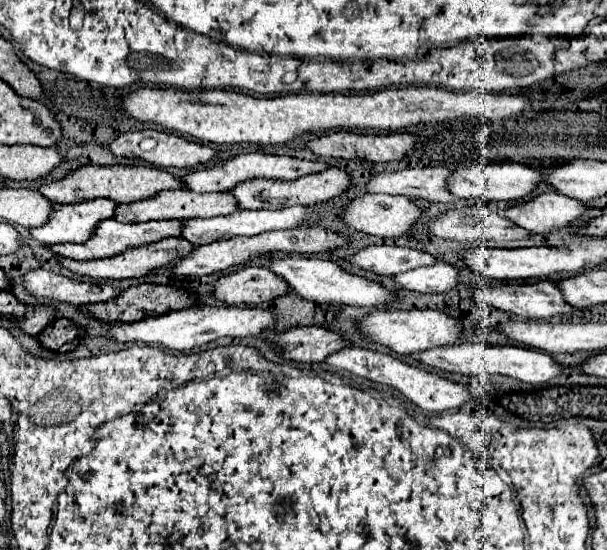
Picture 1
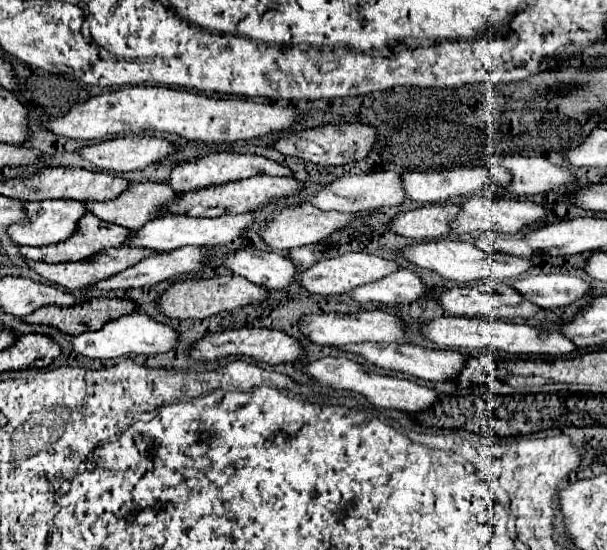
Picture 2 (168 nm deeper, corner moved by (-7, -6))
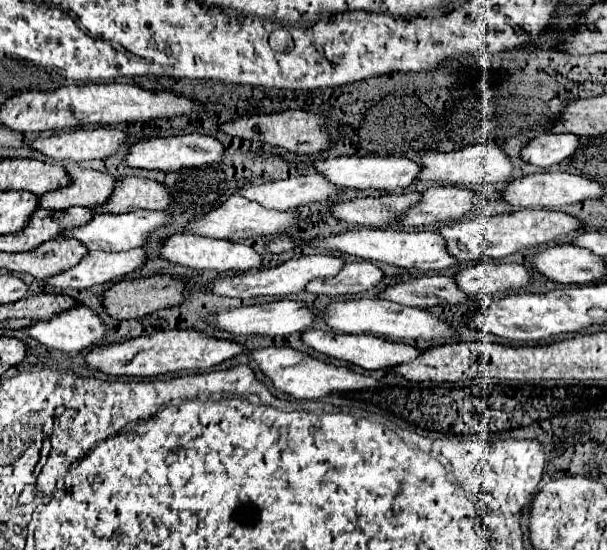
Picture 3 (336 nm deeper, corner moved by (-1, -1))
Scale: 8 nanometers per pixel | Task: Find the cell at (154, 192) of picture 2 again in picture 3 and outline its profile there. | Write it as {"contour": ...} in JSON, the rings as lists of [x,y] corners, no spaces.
{"contour":[[[77,162],[65,164],[67,172],[73,178],[73,184],[61,190],[53,190],[41,196],[39,206],[47,210],[67,210],[71,206],[87,206],[101,208],[109,202],[109,194],[113,194],[113,186],[117,186],[117,178],[111,174],[101,174],[93,168],[85,168]]]}

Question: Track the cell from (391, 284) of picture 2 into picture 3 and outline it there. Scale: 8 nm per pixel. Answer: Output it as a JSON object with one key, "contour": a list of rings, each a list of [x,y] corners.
{"contour":[[[349,262],[335,278],[315,280],[307,284],[307,292],[325,296],[355,296],[375,288],[385,274],[373,262]]]}

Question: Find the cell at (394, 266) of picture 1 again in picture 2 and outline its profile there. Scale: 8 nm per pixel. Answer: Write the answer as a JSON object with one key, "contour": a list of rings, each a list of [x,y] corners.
{"contour":[[[347,253],[347,255],[339,255],[335,259],[323,259],[319,263],[315,263],[313,267],[305,269],[299,275],[299,285],[315,295],[341,295],[347,293],[351,287],[363,285],[363,283],[371,283],[375,279],[381,279],[383,275],[389,275],[391,271],[397,271],[399,265],[395,261],[387,261],[383,257],[377,255],[369,255],[369,253]]]}

